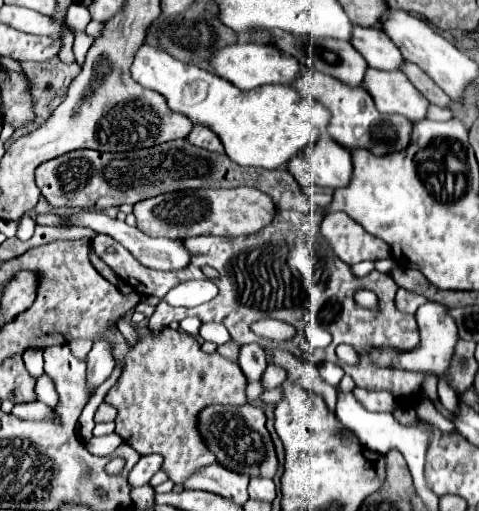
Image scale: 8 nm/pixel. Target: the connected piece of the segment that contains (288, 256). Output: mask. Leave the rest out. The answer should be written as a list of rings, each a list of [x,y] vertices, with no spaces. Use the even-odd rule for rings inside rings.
[[[278,211],[274,221],[270,225],[266,225],[262,231],[258,233],[252,233],[252,235],[246,235],[246,237],[192,237],[192,239],[184,239],[184,247],[190,249],[190,255],[192,255],[192,261],[190,261],[190,267],[184,267],[182,271],[154,271],[150,267],[144,267],[142,263],[138,263],[138,259],[134,259],[134,255],[130,255],[130,251],[126,251],[118,241],[114,241],[112,237],[108,235],[96,235],[91,241],[91,245],[100,259],[104,261],[110,261],[110,269],[124,281],[128,281],[132,285],[132,289],[140,295],[156,295],[160,297],[160,301],[164,301],[166,293],[176,287],[178,283],[182,281],[188,281],[188,279],[204,279],[204,273],[202,273],[202,265],[210,265],[218,271],[218,279],[216,279],[216,285],[220,289],[220,293],[200,305],[200,307],[194,307],[194,309],[186,309],[186,307],[170,307],[168,303],[158,303],[156,305],[156,311],[154,315],[150,317],[148,321],[148,329],[152,329],[154,333],[158,333],[160,329],[166,329],[172,321],[182,321],[184,317],[188,315],[196,315],[200,317],[202,321],[216,321],[216,323],[224,323],[226,329],[230,331],[232,339],[240,345],[246,345],[246,343],[258,343],[260,347],[282,347],[282,349],[290,349],[292,341],[286,341],[284,343],[276,343],[276,341],[268,341],[264,337],[258,337],[252,333],[250,325],[260,321],[260,319],[278,319],[278,321],[284,321],[284,323],[290,323],[292,325],[292,317],[298,317],[300,315],[314,315],[318,319],[318,323],[326,325],[330,335],[332,335],[332,343],[326,347],[326,349],[314,349],[310,347],[306,341],[300,345],[302,349],[302,357],[306,361],[312,361],[312,363],[320,363],[320,361],[336,361],[336,345],[338,343],[348,343],[352,345],[358,353],[360,353],[360,365],[358,367],[352,367],[352,365],[342,365],[342,369],[354,379],[356,387],[362,387],[362,389],[370,389],[370,391],[376,391],[376,389],[388,389],[392,391],[398,399],[402,399],[404,403],[412,403],[412,399],[418,395],[420,391],[420,385],[424,381],[426,375],[430,373],[412,373],[412,371],[402,371],[402,369],[394,369],[394,367],[378,367],[372,363],[368,355],[368,349],[370,347],[390,347],[390,349],[396,349],[396,351],[412,351],[420,337],[418,337],[418,325],[416,325],[416,317],[414,315],[408,315],[408,313],[400,313],[394,305],[394,295],[398,291],[398,285],[394,283],[394,279],[390,275],[384,275],[380,271],[372,271],[370,275],[366,277],[356,277],[352,271],[350,271],[350,265],[342,263],[342,259],[338,259],[334,255],[334,251],[330,251],[330,245],[318,235],[318,223],[314,221],[312,223],[314,227],[310,229],[304,229],[300,233],[310,233],[308,237],[304,237],[302,241],[298,241],[298,231],[294,229],[292,231],[292,223],[290,223],[290,213],[288,211]],[[108,247],[114,247],[116,253],[108,253]],[[356,289],[372,289],[378,297],[378,307],[372,311],[372,309],[364,309],[360,307],[356,301],[354,301],[354,295],[356,295]]]

